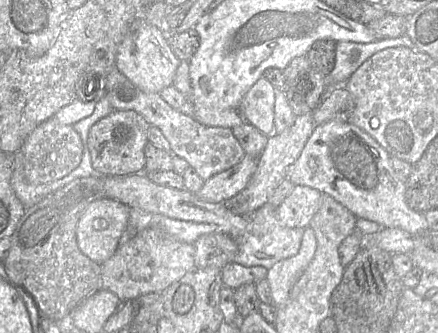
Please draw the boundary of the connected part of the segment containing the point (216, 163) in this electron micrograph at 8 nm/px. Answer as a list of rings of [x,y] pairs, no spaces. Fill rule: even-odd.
[[[116,67],[105,78],[104,98],[109,101],[114,110],[134,111],[148,124],[157,127],[169,142],[172,154],[187,161],[204,181],[237,165],[246,155],[232,129],[209,127],[198,123],[193,117],[170,107],[159,94],[140,90]]]

